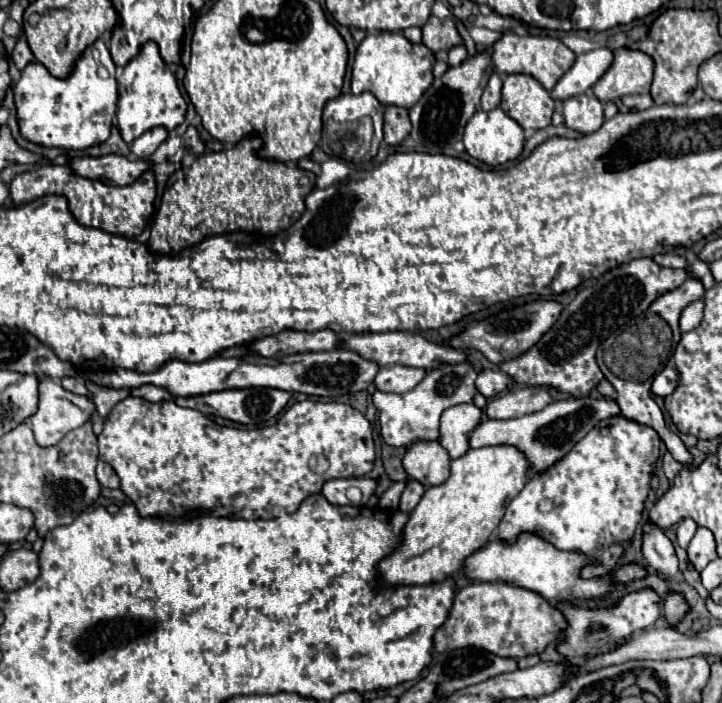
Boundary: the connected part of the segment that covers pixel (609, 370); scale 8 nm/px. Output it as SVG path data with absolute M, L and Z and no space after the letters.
M687 279L681 287L657 297L657 301L653 301L653 305L641 317L627 323L621 329L621 333L617 337L613 337L613 341L607 339L603 343L601 357L597 359L605 379L617 391L617 401L619 401L619 407L621 407L621 415L631 419L631 421L653 427L659 433L661 441L665 443L667 451L673 455L673 459L677 463L685 465L685 467L693 467L693 455L687 451L687 447L683 445L681 439L671 439L669 441L669 437L679 437L679 435L675 435L665 425L663 413L661 413L659 405L651 397L651 383L653 383L653 377L669 363L669 357L673 355L673 341L677 339L681 311L689 303L701 299L703 293L705 293L705 289L697 279Z

